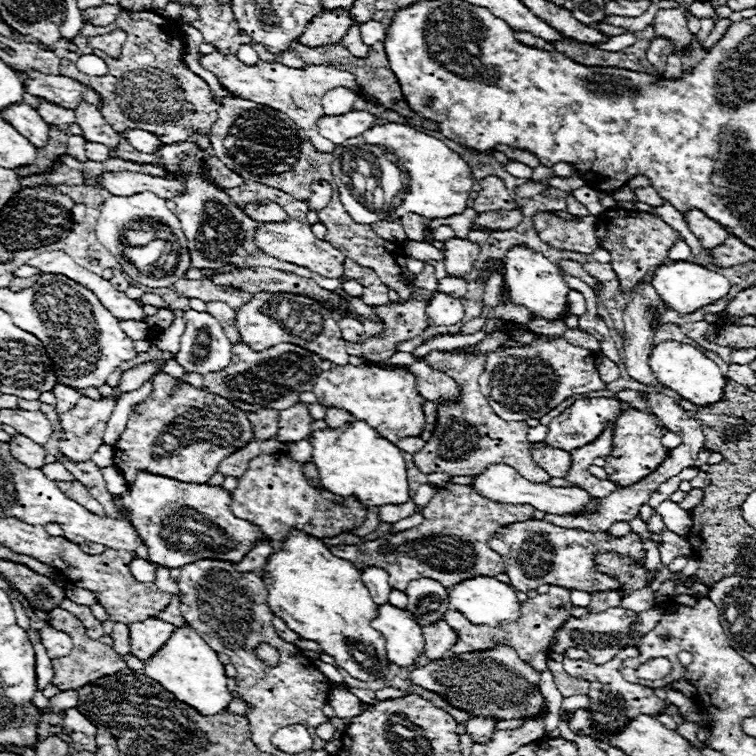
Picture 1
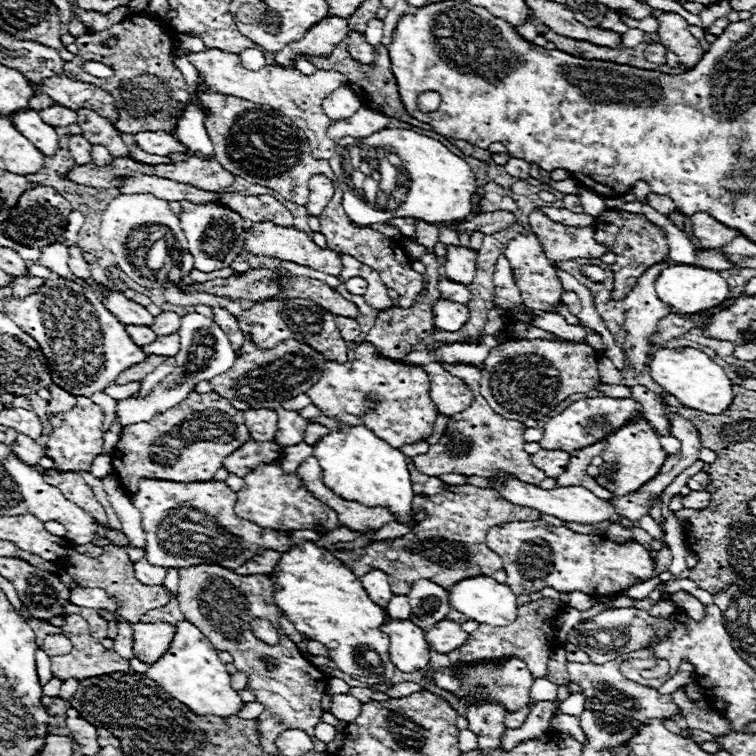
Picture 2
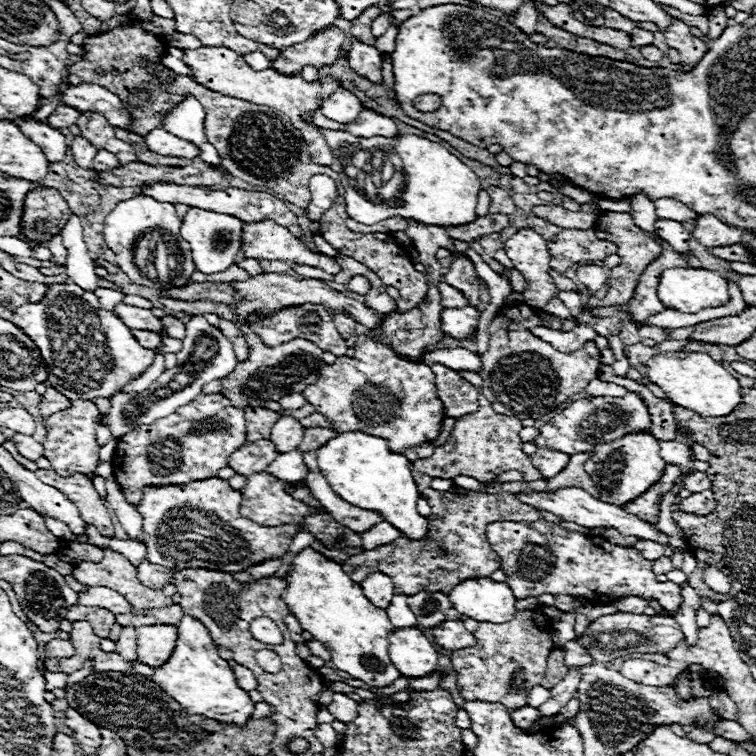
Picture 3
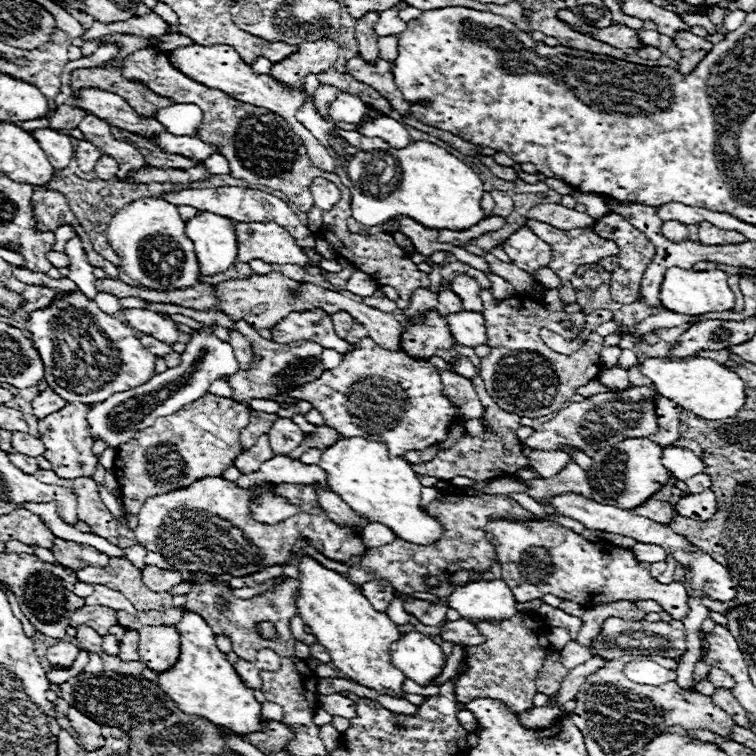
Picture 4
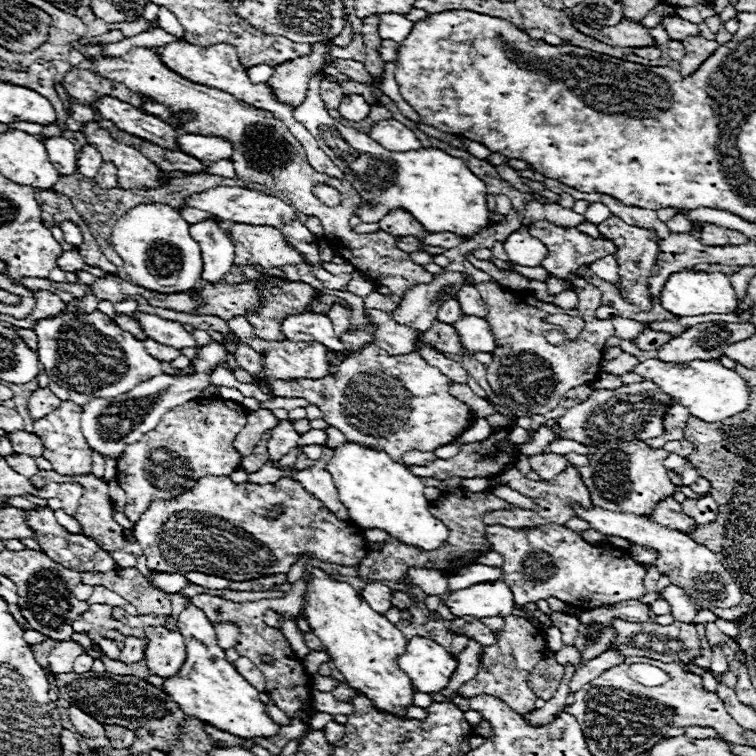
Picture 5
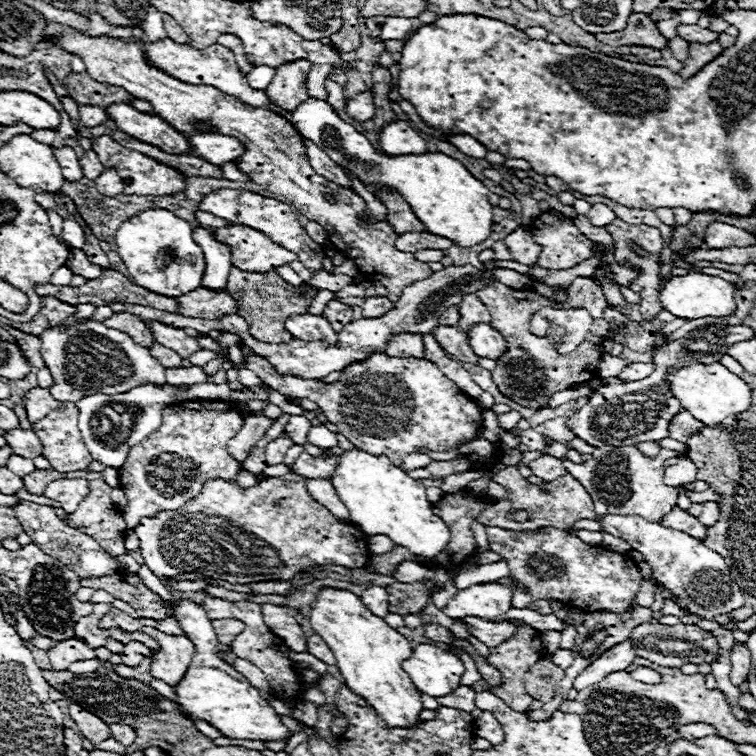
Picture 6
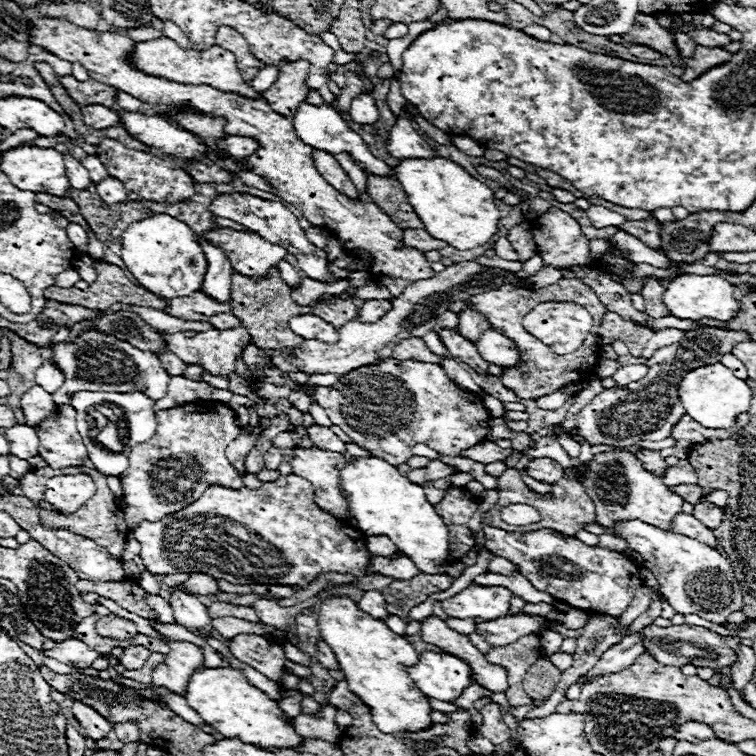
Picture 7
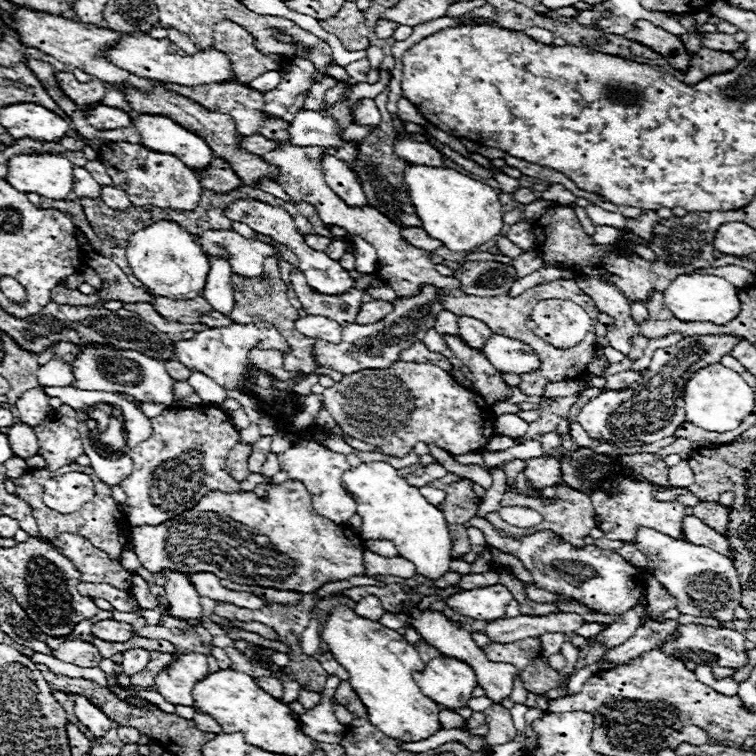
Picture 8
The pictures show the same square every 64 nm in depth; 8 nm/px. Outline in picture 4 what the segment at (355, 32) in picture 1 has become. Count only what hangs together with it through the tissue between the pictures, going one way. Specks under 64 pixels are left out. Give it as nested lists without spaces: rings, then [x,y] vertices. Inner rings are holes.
[[[360,56],[350,58],[344,66],[348,74],[352,74],[358,82],[364,82],[378,90],[402,116],[410,116],[410,104],[402,98],[402,94],[396,90],[396,84],[392,80],[392,64],[386,60],[378,60],[376,66],[366,64]]]

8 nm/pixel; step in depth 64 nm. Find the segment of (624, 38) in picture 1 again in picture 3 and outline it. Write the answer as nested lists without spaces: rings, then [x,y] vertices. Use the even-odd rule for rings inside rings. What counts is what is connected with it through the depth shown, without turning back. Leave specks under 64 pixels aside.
[[[636,28],[630,32],[632,36],[632,46],[648,46],[654,42],[654,32],[648,32],[648,30],[642,30],[642,28]]]

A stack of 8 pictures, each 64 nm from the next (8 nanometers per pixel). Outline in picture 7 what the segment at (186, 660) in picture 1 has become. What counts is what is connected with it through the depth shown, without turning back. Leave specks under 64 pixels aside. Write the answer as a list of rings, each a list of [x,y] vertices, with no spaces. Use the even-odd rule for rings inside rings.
[[[172,586],[172,594],[168,602],[174,610],[174,618],[178,624],[192,630],[210,632],[208,628],[210,616],[206,612],[206,606],[202,606],[202,602],[194,594],[186,592],[182,586]],[[202,668],[192,674],[186,702],[200,718],[222,732],[226,738],[240,738],[262,748],[296,750],[304,738],[292,728],[288,716],[280,710],[276,700],[270,700],[262,690],[252,686],[242,670],[236,668]]]

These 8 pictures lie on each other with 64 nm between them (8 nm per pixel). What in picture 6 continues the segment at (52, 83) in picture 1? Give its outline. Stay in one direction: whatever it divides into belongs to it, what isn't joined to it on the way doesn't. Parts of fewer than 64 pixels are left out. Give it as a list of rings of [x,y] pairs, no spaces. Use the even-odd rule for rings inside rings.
[[[112,104],[106,112],[122,132],[128,132],[128,136],[156,144],[164,152],[192,152],[192,144],[186,134],[178,132],[156,114],[138,112],[128,104]]]

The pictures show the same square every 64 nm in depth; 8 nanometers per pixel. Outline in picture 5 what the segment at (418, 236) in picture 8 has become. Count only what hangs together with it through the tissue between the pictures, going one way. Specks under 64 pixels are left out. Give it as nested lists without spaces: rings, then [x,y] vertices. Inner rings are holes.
[[[438,232],[438,234],[428,234],[422,242],[428,244],[428,246],[440,246],[440,248],[448,250],[448,248],[458,246],[462,242],[462,238],[458,238],[458,236],[450,234],[450,232]],[[404,236],[404,238],[396,238],[396,246],[408,254],[420,250],[420,240],[414,236]]]

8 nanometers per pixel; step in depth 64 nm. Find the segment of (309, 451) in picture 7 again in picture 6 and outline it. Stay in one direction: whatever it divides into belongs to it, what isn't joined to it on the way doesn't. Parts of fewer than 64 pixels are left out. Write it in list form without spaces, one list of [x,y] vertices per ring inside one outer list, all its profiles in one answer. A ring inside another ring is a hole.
[[[302,452],[292,466],[292,472],[304,478],[332,478],[332,468],[336,468],[336,456],[328,456],[322,452],[320,456],[310,456]]]

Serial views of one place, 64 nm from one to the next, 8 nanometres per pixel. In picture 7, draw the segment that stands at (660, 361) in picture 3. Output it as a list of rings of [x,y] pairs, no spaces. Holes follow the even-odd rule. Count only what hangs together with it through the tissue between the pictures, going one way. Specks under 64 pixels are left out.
[[[716,362],[716,364],[708,364],[702,368],[696,368],[692,372],[686,372],[682,382],[680,382],[680,400],[684,404],[686,414],[690,418],[694,418],[696,422],[704,428],[716,430],[716,428],[734,428],[736,426],[736,418],[742,412],[750,410],[750,402],[752,402],[752,390],[746,384],[746,380],[740,380],[732,374],[732,370],[728,370],[724,364]],[[644,364],[624,366],[624,368],[616,370],[616,374],[612,376],[612,380],[616,382],[616,386],[624,386],[624,384],[630,384],[630,382],[636,382],[636,380],[644,378],[646,372],[648,372],[648,366],[644,366]]]

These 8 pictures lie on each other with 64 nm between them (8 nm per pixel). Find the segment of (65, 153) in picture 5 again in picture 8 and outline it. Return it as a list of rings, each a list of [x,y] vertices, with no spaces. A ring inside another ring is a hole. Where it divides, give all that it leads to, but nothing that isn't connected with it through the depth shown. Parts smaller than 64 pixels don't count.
[[[74,166],[74,194],[78,198],[92,198],[92,200],[100,200],[100,184],[94,182],[94,178],[88,174],[88,170]]]

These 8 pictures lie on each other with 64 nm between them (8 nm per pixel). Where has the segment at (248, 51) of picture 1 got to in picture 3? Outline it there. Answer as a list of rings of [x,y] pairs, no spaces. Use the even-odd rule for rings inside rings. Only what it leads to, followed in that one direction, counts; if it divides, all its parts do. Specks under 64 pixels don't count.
[[[251,52],[244,56],[245,62],[248,62],[250,68],[256,68],[256,70],[264,70],[264,68],[270,68],[270,62],[268,58],[261,52]]]

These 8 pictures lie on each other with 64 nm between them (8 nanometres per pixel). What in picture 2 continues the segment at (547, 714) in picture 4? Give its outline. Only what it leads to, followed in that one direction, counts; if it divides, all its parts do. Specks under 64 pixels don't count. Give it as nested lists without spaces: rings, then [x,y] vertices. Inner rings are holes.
[[[520,708],[520,710],[512,712],[512,714],[508,714],[508,716],[506,716],[506,726],[508,726],[508,728],[521,727],[528,714],[530,714],[530,708]]]

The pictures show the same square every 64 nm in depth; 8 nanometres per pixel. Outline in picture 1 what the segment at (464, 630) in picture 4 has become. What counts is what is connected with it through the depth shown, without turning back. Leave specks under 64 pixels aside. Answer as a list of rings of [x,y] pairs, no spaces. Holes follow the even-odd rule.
[[[444,620],[424,626],[422,636],[424,636],[424,656],[428,658],[444,656],[458,640],[456,630],[452,630],[452,626],[448,626]]]

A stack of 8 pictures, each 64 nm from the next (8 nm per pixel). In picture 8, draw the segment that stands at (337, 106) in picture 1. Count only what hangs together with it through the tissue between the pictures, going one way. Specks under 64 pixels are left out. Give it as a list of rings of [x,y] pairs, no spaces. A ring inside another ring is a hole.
[[[364,98],[354,106],[354,116],[356,116],[356,124],[368,124],[368,126],[376,126],[382,120],[382,114],[376,106],[376,102],[372,98]]]

